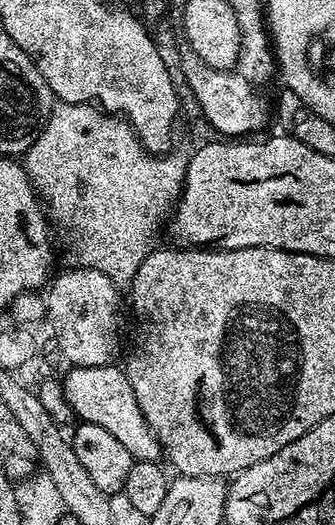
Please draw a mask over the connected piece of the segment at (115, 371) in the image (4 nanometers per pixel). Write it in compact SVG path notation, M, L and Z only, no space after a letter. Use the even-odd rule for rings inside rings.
M72 366L63 379L63 395L67 398L72 413L76 415L76 420L101 425L101 429L113 433L113 437L117 437L117 441L121 441L121 445L129 449L132 460L156 462L161 455L159 443L137 405L137 397L129 385L126 370L117 366Z

